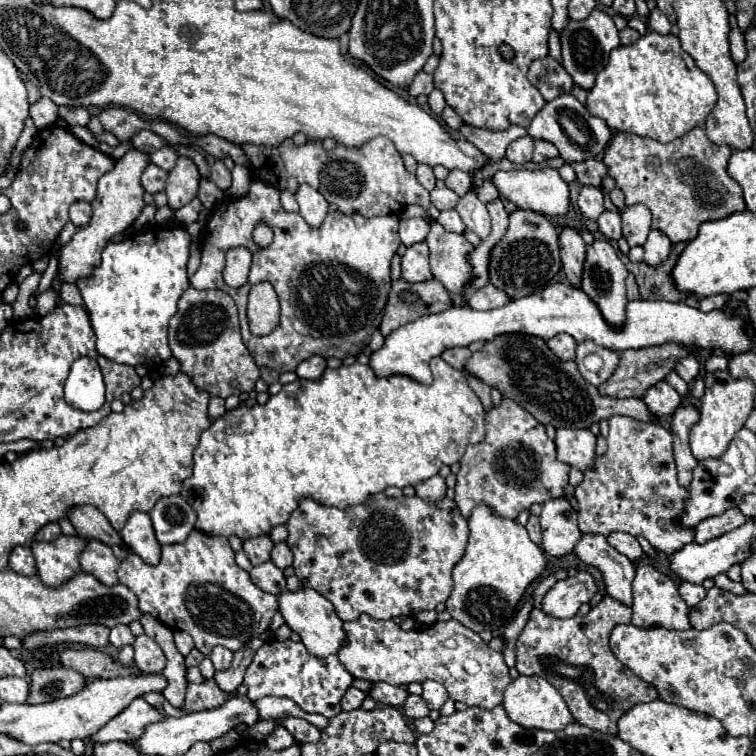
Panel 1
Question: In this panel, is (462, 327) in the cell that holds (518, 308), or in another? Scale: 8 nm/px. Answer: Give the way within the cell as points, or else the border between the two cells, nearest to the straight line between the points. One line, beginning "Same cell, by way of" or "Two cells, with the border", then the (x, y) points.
Same cell, by way of (490, 322)

